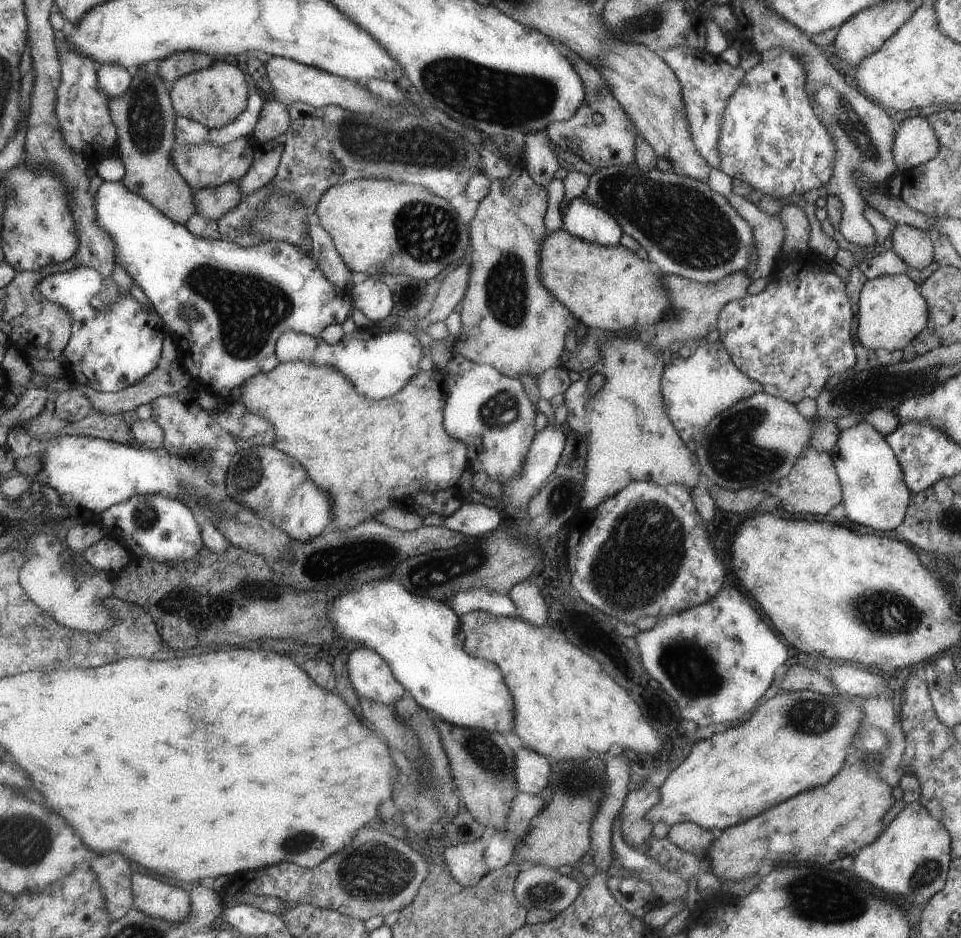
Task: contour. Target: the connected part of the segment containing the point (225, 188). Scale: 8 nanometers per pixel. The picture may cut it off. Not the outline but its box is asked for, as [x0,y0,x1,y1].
[193,182,243,221]

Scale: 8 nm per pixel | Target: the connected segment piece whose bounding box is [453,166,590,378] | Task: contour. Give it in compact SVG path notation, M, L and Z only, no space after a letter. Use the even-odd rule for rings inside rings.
M516 166L506 178L491 180L490 190L477 205L470 225L472 259L469 281L462 300L462 332L455 339L453 350L479 365L493 366L510 378L518 378L522 374L537 377L546 369L558 367L565 349L564 338L570 328L576 328L576 340L583 348L590 343L588 340L587 343L581 343L584 338L587 339L586 326L580 321L576 322L576 316L544 286L540 276L541 244L548 236L545 227L548 198L545 187L524 166Z

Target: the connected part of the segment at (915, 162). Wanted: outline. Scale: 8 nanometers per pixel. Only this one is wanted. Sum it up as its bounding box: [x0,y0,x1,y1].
[893,117,940,172]

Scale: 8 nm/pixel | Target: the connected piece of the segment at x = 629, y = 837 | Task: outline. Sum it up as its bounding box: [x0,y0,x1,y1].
[619,782,660,846]

